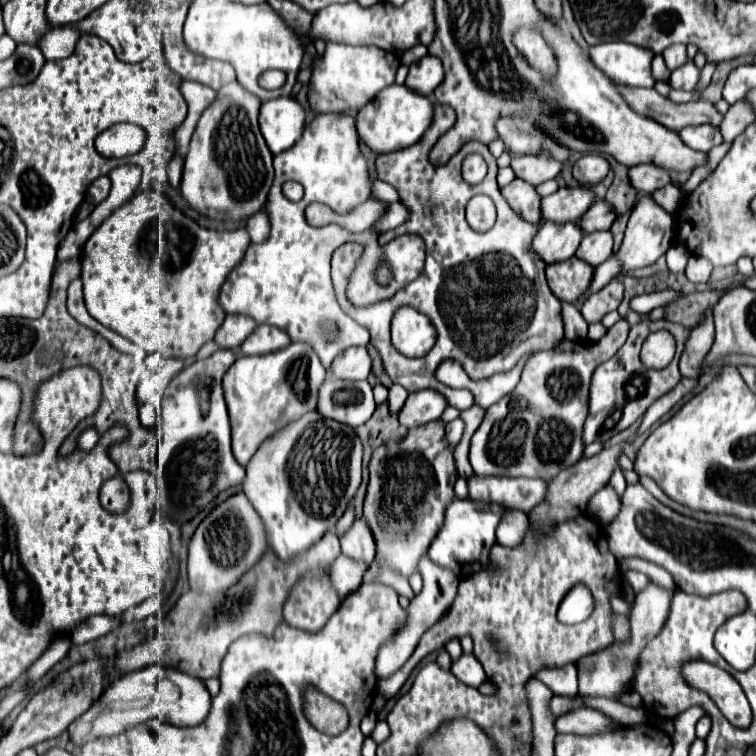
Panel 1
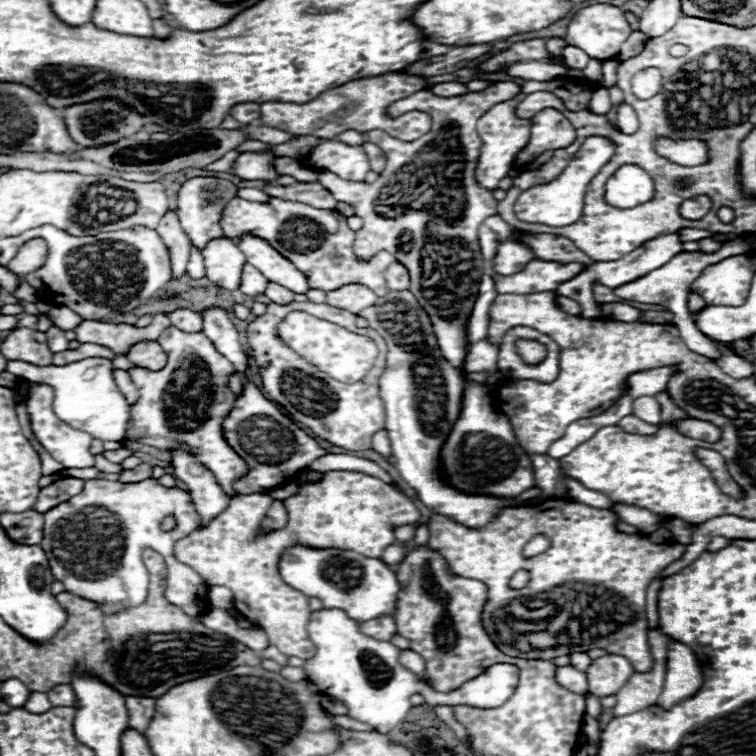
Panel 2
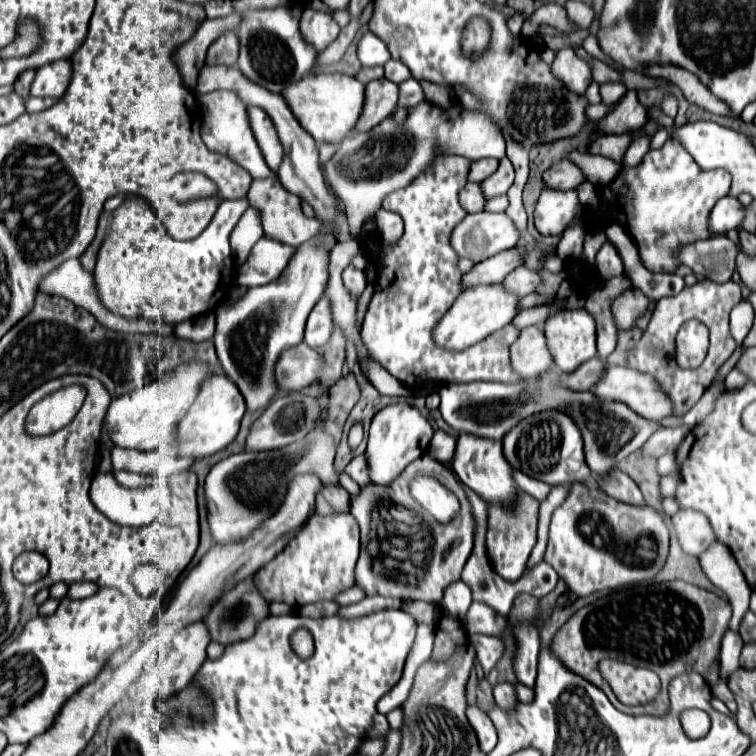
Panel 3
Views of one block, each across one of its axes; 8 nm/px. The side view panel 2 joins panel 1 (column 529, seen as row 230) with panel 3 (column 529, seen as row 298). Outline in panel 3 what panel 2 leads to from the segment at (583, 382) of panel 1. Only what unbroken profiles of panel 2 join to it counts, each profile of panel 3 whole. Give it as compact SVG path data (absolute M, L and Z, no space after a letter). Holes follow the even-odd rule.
M540 412L524 418L504 436L504 456L512 468L542 480L550 486L588 482L590 468L584 460L582 436L578 426L562 412Z

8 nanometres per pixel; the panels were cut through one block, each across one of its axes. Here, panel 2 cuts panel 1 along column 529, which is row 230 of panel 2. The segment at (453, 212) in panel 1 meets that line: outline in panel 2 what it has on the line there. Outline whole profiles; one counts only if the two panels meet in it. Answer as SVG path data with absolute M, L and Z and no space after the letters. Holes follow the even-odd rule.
M234 198L222 210L220 226L224 228L224 236L230 240L240 242L240 236L248 232L272 244L272 248L276 248L284 258L292 260L292 264L308 276L310 288L332 292L344 284L364 284L372 288L376 296L384 296L388 292L384 272L394 262L394 256L390 252L378 252L374 260L366 264L356 262L352 254L354 230L348 228L346 216L338 210L312 208L308 204L288 202L280 198L270 198L268 202L248 202Z

